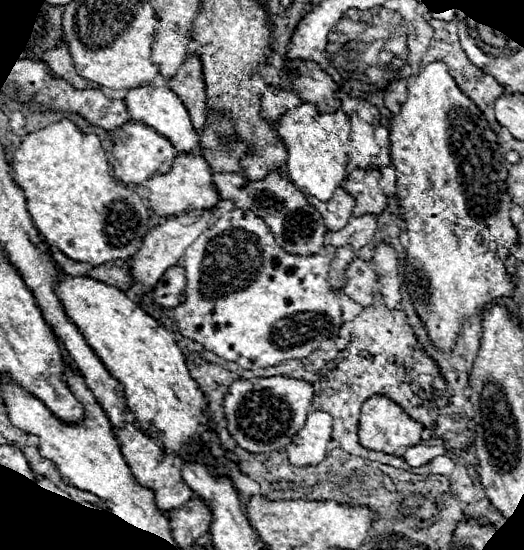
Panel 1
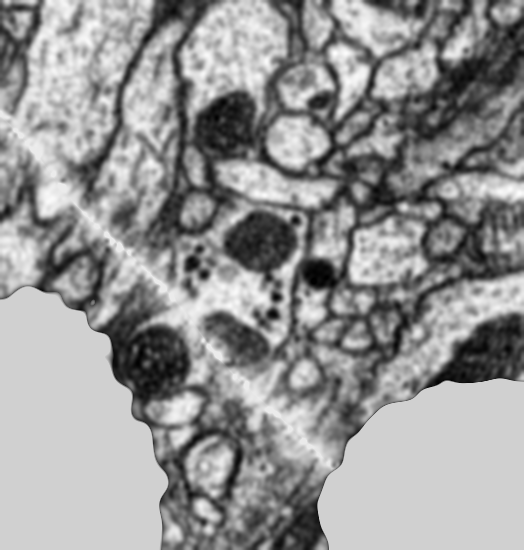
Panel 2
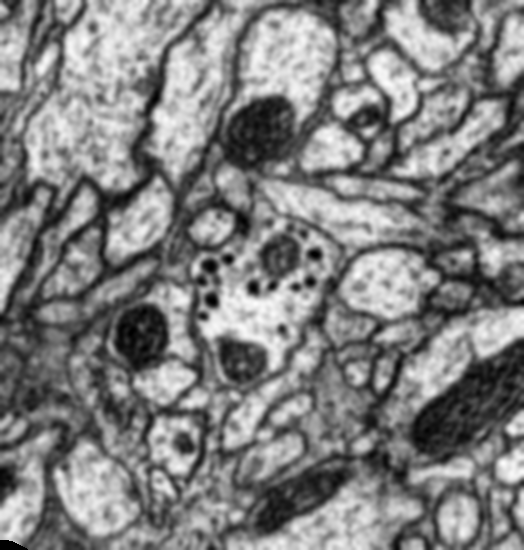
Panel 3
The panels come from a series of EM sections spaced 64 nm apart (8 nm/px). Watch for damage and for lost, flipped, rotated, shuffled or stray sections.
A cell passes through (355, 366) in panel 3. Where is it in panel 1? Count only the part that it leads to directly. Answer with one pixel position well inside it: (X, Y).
(360, 231)

